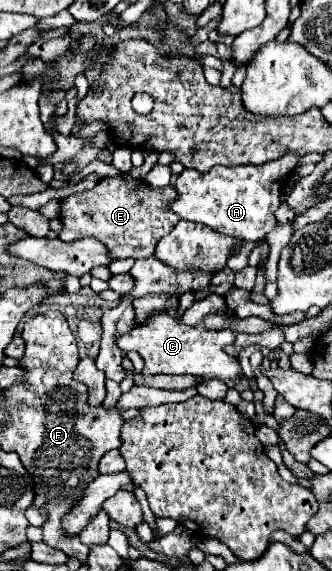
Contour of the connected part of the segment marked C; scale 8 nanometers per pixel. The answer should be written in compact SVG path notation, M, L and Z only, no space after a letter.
M160 311L148 317L144 323L138 323L130 333L116 339L118 347L124 353L136 351L144 359L144 375L200 375L200 377L216 377L222 381L238 381L242 377L242 367L238 359L224 353L224 345L234 341L234 333L230 329L224 331L208 331L204 325L188 327L180 319L170 317L166 311Z

